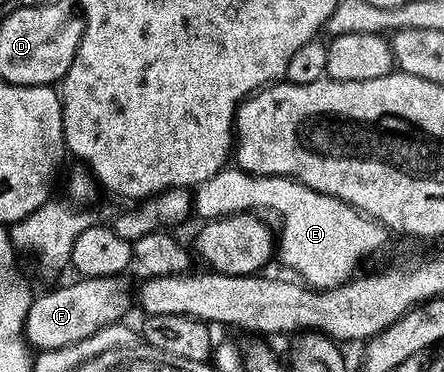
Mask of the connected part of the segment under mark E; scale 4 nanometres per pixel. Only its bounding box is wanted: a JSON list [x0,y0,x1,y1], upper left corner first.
[192,168,388,290]

